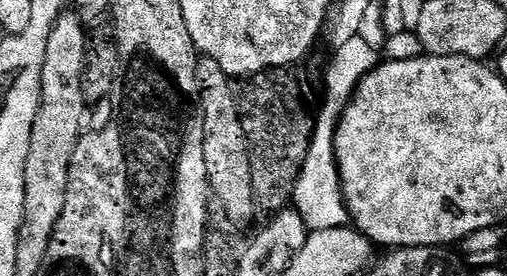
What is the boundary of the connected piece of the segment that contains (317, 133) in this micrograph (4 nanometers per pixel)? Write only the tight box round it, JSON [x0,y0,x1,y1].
[293,35,380,232]

